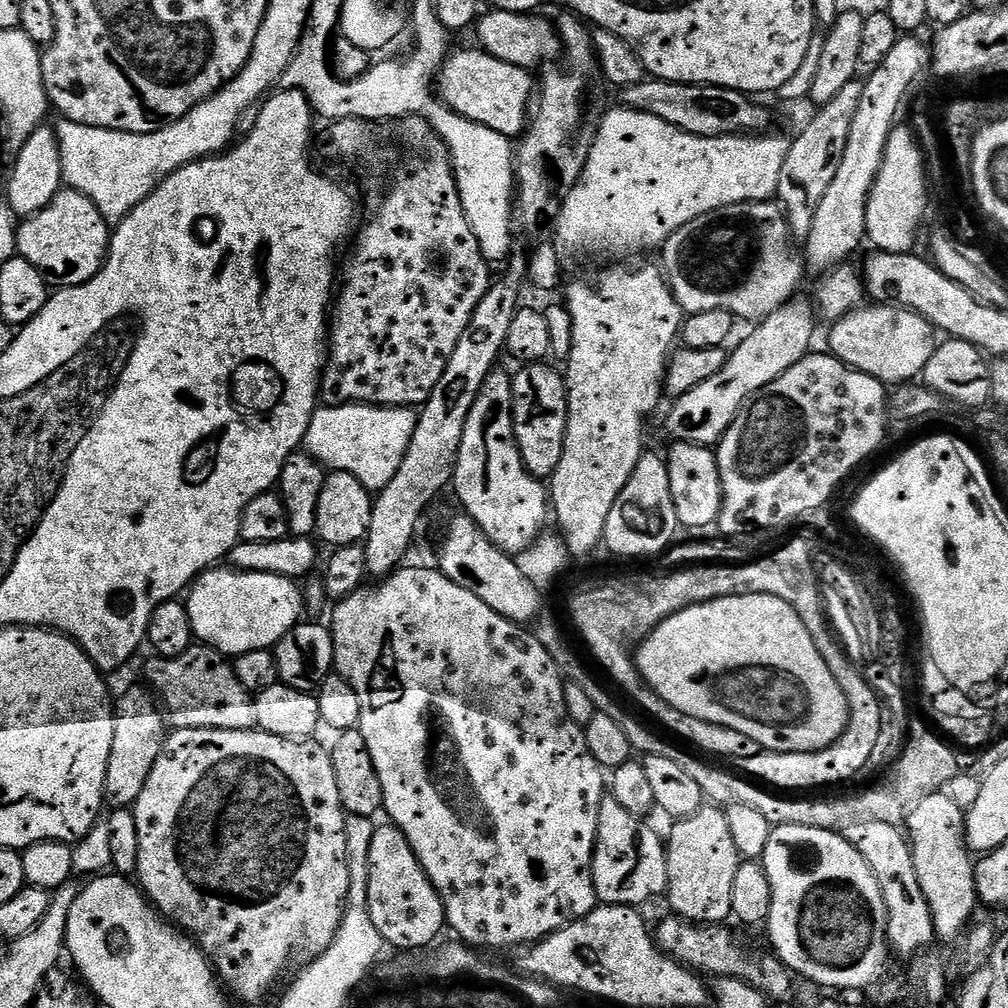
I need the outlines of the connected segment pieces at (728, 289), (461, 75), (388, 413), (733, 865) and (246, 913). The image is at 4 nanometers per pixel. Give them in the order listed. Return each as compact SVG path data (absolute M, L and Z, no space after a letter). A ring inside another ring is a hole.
M754 200L746 204L731 204L702 218L694 218L694 222L686 222L686 226L674 230L674 234L664 241L659 249L658 264L685 313L726 310L737 321L759 322L797 295L796 287L806 268L797 249L796 252L792 249L792 243L794 237L788 231L788 220L779 203Z
M476 46L455 52L443 61L440 68L440 99L458 114L462 114L462 118L470 118L470 122L490 126L490 130L498 130L498 134L509 138L519 137L525 131L530 105L534 100L533 73L527 68L519 68L517 64L502 62Z
M343 404L337 408L320 406L304 435L303 447L325 469L350 474L362 482L366 491L375 494L390 486L390 480L398 474L398 466L402 466L402 458L406 458L406 450L414 438L417 419L417 413L410 408L379 408L376 404Z
M705 806L692 816L675 821L672 833L666 836L668 854L668 891L666 901L675 915L693 924L724 924L732 916L730 893L734 874L742 858L730 835L727 811L720 806Z
M177 728L165 739L162 754L142 786L134 805L138 822L138 884L144 896L169 921L175 922L185 933L194 937L196 944L210 961L215 975L233 997L256 1004L272 992L272 987L284 976L295 956L311 961L331 946L340 930L344 908L350 890L350 862L346 850L346 822L348 816L338 794L338 778L334 778L334 762L327 747L311 740L287 740L269 732L246 730L214 730L213 728Z

